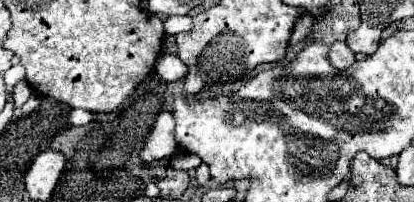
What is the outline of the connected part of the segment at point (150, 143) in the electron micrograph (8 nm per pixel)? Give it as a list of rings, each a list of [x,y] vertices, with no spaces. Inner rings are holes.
[[[162,111],[155,120],[153,132],[141,152],[141,158],[145,162],[151,160],[159,160],[159,158],[167,158],[173,156],[177,142],[174,136],[175,120],[173,115],[168,111]]]

